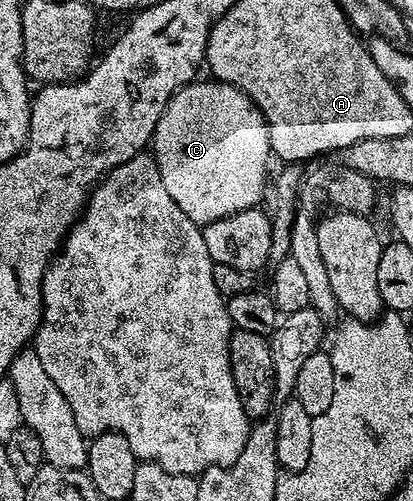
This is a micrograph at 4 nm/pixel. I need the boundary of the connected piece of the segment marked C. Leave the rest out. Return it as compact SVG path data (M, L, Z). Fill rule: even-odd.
M212 78L194 79L192 84L178 90L167 102L163 114L153 131L151 155L159 166L163 186L175 201L175 206L191 218L191 222L207 225L219 222L239 210L256 208L265 192L265 167L271 161L269 135L263 114L253 104L247 93L233 84Z

